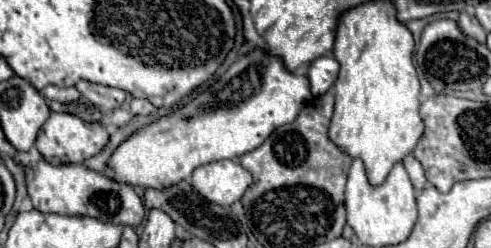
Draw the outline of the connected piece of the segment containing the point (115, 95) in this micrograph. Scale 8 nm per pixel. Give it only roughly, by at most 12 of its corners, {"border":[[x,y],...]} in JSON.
{"border":[[79,80],[75,88],[101,110],[119,108],[125,92]]}

